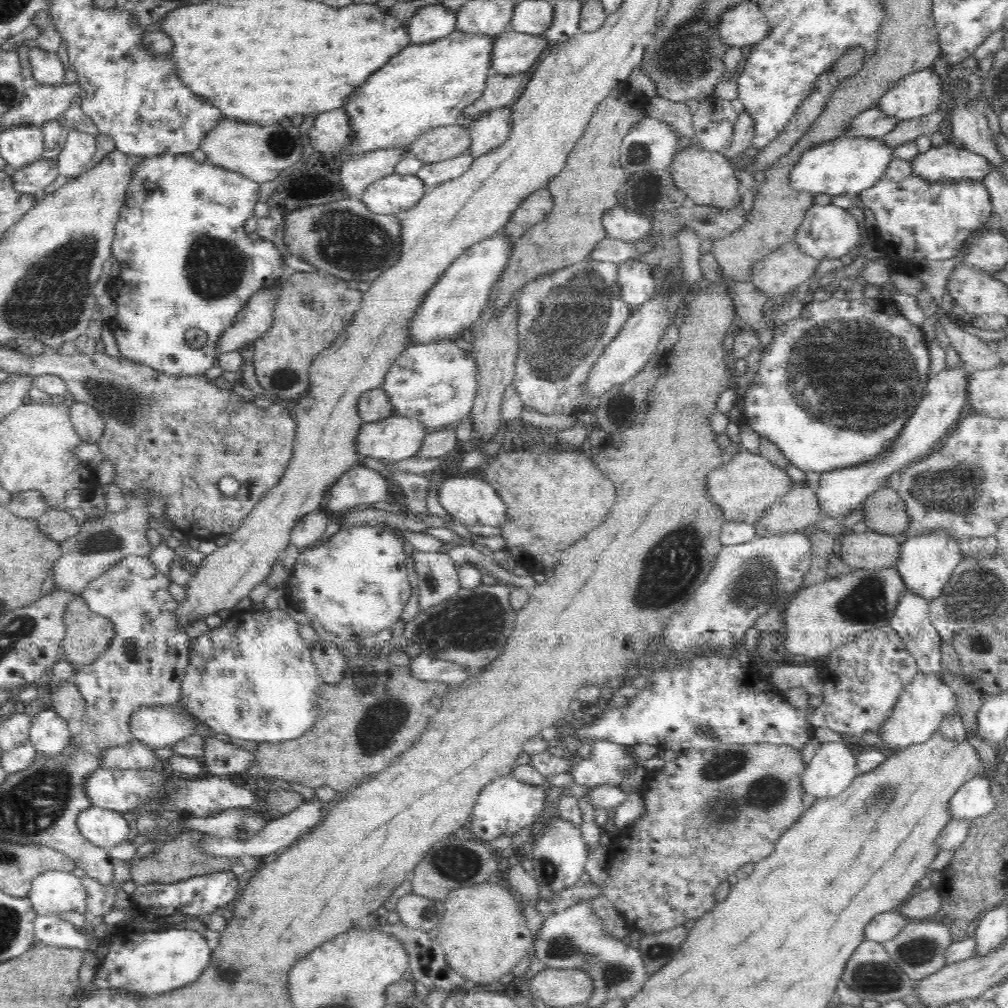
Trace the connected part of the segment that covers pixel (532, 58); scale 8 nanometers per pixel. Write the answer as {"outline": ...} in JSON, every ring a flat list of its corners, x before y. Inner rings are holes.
{"outline":[[507,30,497,35,492,49,491,69,494,75,516,75,533,68,548,46,546,37]]}

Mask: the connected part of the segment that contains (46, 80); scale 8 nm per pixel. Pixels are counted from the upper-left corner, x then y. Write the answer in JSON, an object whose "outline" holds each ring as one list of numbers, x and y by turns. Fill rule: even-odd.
{"outline":[[29,48,33,77,38,85,60,86,66,71,58,54,45,52,37,48]]}

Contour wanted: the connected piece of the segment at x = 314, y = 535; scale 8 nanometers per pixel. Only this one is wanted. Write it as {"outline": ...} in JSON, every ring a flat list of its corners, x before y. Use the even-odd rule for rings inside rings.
{"outline":[[323,509,309,512,304,515,292,528,290,543,296,547,311,548,321,541,322,535,325,533,330,515]]}

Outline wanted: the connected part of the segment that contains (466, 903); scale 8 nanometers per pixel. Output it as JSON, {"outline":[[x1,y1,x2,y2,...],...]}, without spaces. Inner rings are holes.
{"outline":[[490,883,460,887,448,893,443,901,443,914,437,926,438,941,444,949,446,963,460,976,472,981,473,984,491,984,500,982,504,974,509,974,524,957,528,956,530,945,533,942,532,932,526,925,526,919,517,909,516,899,508,890,508,885]]}

